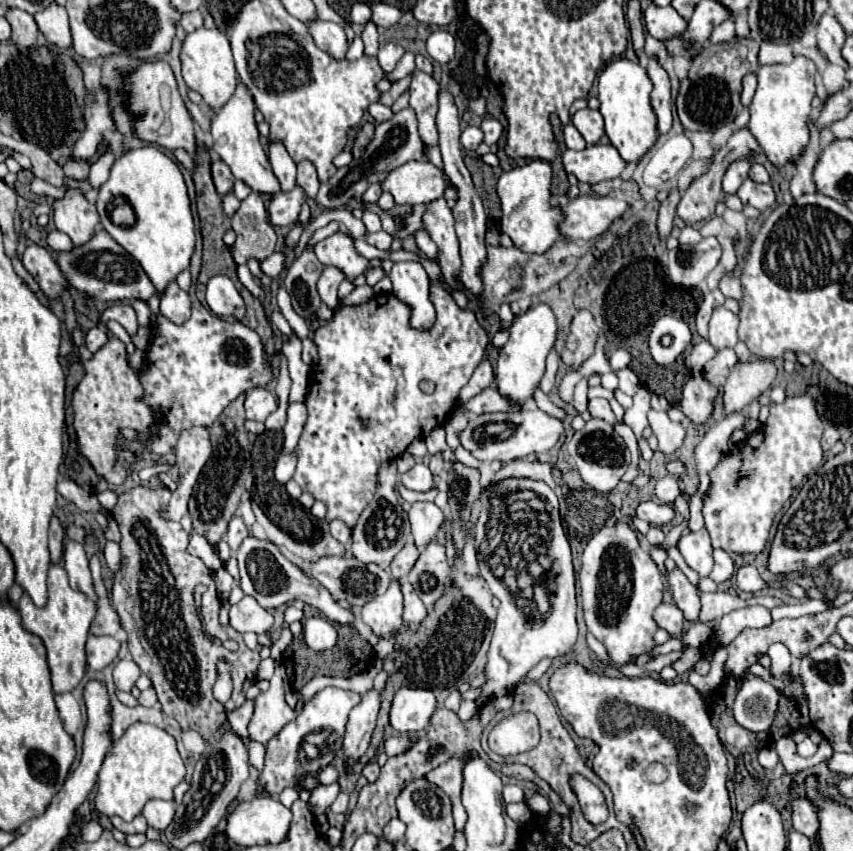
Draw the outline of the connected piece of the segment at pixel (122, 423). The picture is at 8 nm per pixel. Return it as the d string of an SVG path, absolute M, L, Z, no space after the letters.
M111 337L91 359L79 359L77 353L71 353L67 361L81 361L85 367L85 377L73 393L73 427L79 453L109 485L121 485L131 475L131 467L141 459L139 453L121 447L121 429L135 427L147 431L153 425L153 413L141 401L141 381L129 367L125 345L117 337Z

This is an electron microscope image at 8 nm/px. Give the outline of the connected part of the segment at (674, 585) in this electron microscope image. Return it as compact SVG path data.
M675 569L667 579L669 579L669 589L671 589L673 603L683 611L683 617L687 621L695 623L697 617L699 617L699 611L701 611L699 591L695 589L695 585L691 585L691 581L679 569Z

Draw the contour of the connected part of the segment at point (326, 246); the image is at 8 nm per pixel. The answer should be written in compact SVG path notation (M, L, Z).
M337 231L331 237L327 237L325 241L319 241L315 245L315 255L323 265L341 267L345 271L347 279L353 279L353 277L365 273L365 269L369 267L369 259L361 257L355 251L353 237L345 231Z

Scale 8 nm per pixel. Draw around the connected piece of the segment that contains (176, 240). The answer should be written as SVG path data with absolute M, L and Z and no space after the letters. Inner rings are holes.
M155 145L129 149L115 159L107 183L99 189L97 213L103 229L141 263L157 291L163 291L167 283L175 281L179 271L189 267L189 259L195 249L195 225L187 187L177 163ZM119 197L127 199L133 207L135 223L131 227L115 225L109 217L109 203Z

